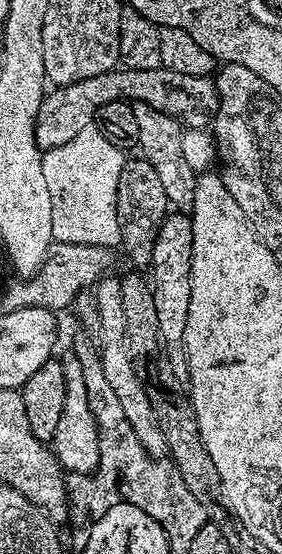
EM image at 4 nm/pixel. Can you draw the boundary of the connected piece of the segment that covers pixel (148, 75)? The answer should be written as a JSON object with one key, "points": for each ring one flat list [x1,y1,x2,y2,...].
{"points":[[160,66,155,69,125,67,87,77,65,86,54,86,41,102,35,125,35,141,42,152,55,149,66,143,75,133,94,126,97,111,111,101,126,100,132,104,143,102,161,113,169,114,189,129,205,129,217,118,219,93,217,84,210,76,191,77,191,73,175,73]]}

